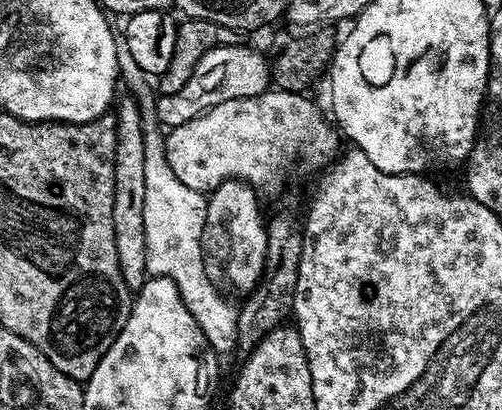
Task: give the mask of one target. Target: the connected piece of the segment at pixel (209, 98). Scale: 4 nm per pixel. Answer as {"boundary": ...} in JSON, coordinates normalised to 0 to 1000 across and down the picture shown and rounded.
{"boundary":[[[482,112],[432,115],[410,124],[406,139],[398,139],[398,159],[382,168],[382,188],[375,188],[361,217],[351,217],[351,227],[317,229],[307,256],[315,300],[331,315],[357,310],[367,305],[367,295],[382,295],[430,256],[446,256],[446,246],[510,237],[520,222],[532,220],[542,202],[532,137]]]}

